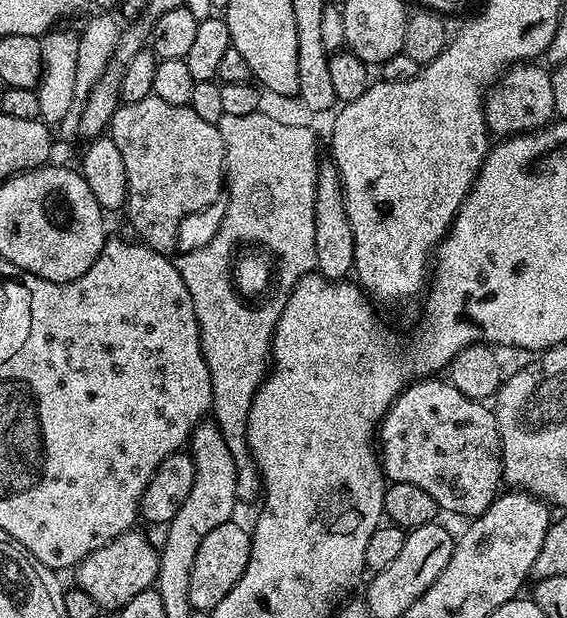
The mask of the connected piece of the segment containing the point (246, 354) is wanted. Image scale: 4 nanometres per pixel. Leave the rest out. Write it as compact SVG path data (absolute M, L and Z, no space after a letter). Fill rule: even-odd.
M267 111L258 113L251 113L250 115L224 115L220 120L220 134L224 140L224 167L226 170L226 201L228 197L228 206L224 209L224 218L220 221L220 230L205 243L201 249L192 249L189 253L184 253L181 257L175 258L176 270L178 275L182 275L182 283L186 283L186 291L190 291L190 299L194 303L194 315L198 319L198 327L200 328L200 342L202 343L202 355L206 359L206 367L210 371L210 383L212 384L212 412L211 416L214 418L214 423L222 431L222 439L226 439L226 447L230 447L230 455L234 455L236 460L236 499L237 502L252 505L261 500L262 497L262 482L260 479L260 470L256 468L256 461L250 456L248 451L248 416L250 415L250 407L254 395L260 389L261 383L270 372L270 358L272 356L272 336L276 330L278 319L284 310L284 301L280 300L275 304L269 304L265 308L260 309L260 312L253 312L248 309L240 309L236 303L232 303L232 293L229 292L228 280L222 279L226 275L225 265L231 262L232 257L229 255L228 250L232 247L233 243L240 239L255 239L267 241L276 249L276 253L280 257L280 278L282 279L282 287L286 291L290 291L296 286L307 273L313 272L316 269L316 251L314 239L314 203L316 202L316 180L320 174L320 166L322 158L316 154L316 133L308 125L291 125L288 121L279 121L276 117L271 117Z

